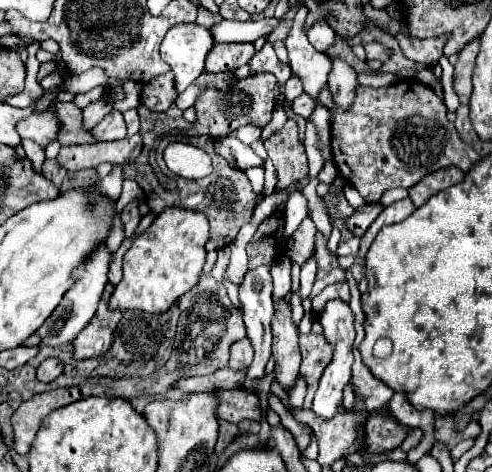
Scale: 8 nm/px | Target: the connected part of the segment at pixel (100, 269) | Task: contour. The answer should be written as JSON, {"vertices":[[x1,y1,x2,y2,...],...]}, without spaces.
{"vertices":[[104,245,104,247,100,247,100,251,96,251,96,255,92,255,92,259,88,259,88,263,84,263,84,267,80,267,80,271,76,271,76,287,72,287,72,291,68,291,68,295,64,295,64,299,60,301,60,307,56,307,56,311,52,311,52,315,36,331,42,337,42,345,58,347,58,345,70,343,88,325,88,321,96,313,98,301,108,283,106,273,108,273,110,257,112,257,112,253]]}

